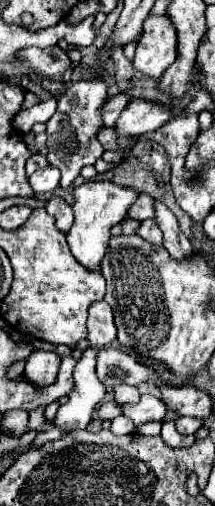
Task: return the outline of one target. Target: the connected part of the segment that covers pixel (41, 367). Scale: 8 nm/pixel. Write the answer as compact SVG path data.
M33 351L25 363L25 379L35 383L37 387L47 387L55 381L59 371L61 357L51 351Z

